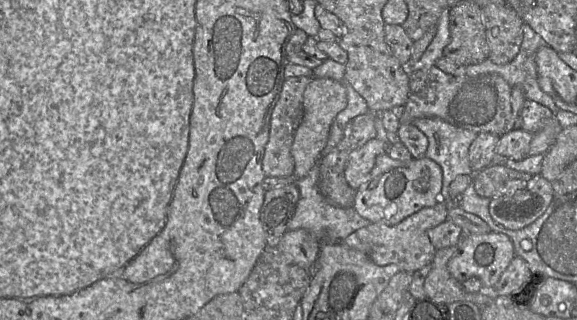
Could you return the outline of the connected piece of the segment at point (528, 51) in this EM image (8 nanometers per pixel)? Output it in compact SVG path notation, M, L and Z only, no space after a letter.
M527 23L523 24L522 31L520 50L511 62L498 65L487 58L481 63L465 66L465 73L470 77L489 73L498 74L510 87L520 87L526 99L549 108L555 117L559 108L552 97L540 88L535 63L538 49L546 43Z

